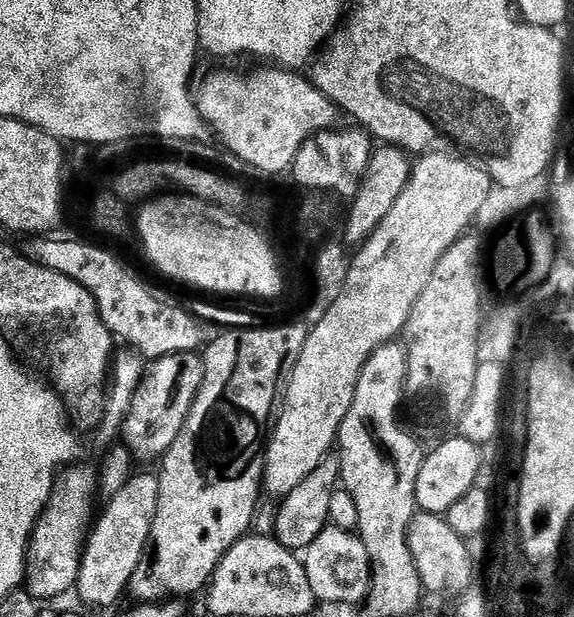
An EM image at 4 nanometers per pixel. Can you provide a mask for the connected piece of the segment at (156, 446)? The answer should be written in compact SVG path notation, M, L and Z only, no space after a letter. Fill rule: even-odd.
M195 351L156 357L150 362L121 432L122 440L136 458L159 459L169 447L173 447L173 439L181 435L204 379L203 359Z

